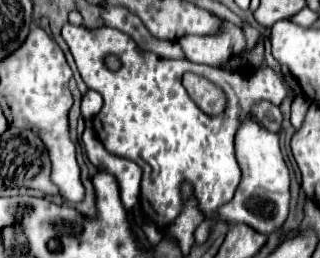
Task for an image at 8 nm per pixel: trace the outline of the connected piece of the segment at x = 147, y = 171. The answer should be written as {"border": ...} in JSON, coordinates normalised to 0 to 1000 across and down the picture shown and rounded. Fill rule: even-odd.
{"border":[[[206,89],[200,151],[275,345],[294,345],[325,376],[325,415],[294,453],[300,531],[313,547],[325,539],[319,562],[331,585],[413,616],[444,647],[438,810],[500,895],[513,895],[569,826],[575,709],[600,717],[619,810],[644,849],[675,857],[688,841],[681,810],[731,764],[756,694],[756,663],[731,601],[731,531],[744,492],[794,438],[800,399],[844,391],[872,415],[894,372],[922,364],[913,329],[881,314],[900,298],[875,298],[850,260],[819,260],[763,291],[656,252],[619,252],[588,229],[506,229],[469,198],[444,198],[394,128],[350,105],[263,112]],[[338,205],[381,229],[375,275],[344,275],[325,252],[325,221]],[[581,275],[625,283],[700,345],[713,376],[706,446],[656,453],[613,415],[569,329],[569,291]]]}

